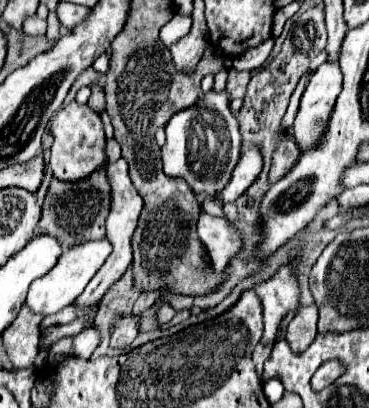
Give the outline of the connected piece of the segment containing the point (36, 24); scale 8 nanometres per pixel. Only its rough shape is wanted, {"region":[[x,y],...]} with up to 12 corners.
{"region":[[38,16],[26,20],[22,28],[28,36],[44,36],[46,20]]}

